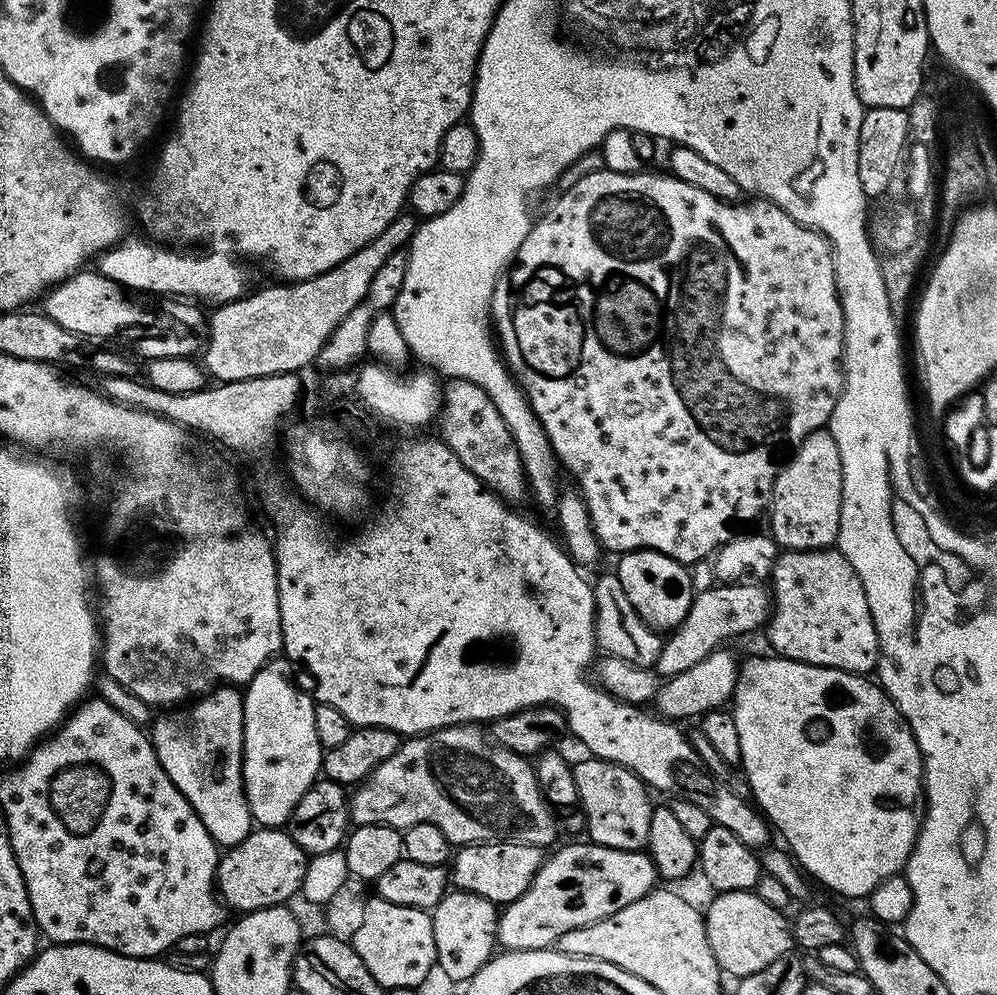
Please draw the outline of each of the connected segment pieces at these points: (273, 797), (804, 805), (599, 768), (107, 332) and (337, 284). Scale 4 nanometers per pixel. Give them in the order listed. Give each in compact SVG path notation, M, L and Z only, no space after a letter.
M273 658L243 689L246 701L244 713L244 791L253 821L262 828L284 828L294 814L294 806L302 802L302 794L310 790L322 772L322 749L318 742L318 730L314 730L313 697L288 681L284 671L290 667L284 658Z
M775 654L768 656L752 656L739 665L736 674L736 690L734 703L730 711L738 726L738 742L740 743L740 759L750 796L758 805L759 811L770 821L771 827L784 835L783 843L787 851L796 858L796 863L813 881L825 884L844 896L860 896L867 898L873 890L886 878L905 871L912 849L916 846L916 836L920 832L920 822L924 818L926 797L924 794L924 757L920 755L920 747L898 710L898 706L875 679L864 674L843 672L833 668L819 668L802 662L785 660Z
M587 758L575 762L572 769L574 782L577 784L577 794L579 803L582 807L582 813L586 821L587 839L593 844L610 846L614 850L634 850L641 851L647 845L648 835L650 834L650 818L654 801L651 800L649 789L639 776L635 776L629 768L622 764L615 764L609 760L598 760Z
M81 270L73 276L68 276L55 288L49 288L42 297L42 311L58 322L58 326L65 327L82 338L92 340L116 340L120 339L124 344L132 344L136 340L136 352L143 358L154 356L195 357L201 351L202 340L196 337L196 320L192 317L191 303L180 298L160 298L157 304L139 304L135 295L129 294L118 282L106 278L99 270Z
M401 211L399 216L392 219L390 226L386 226L386 230L378 234L378 238L366 242L366 246L350 254L346 262L338 262L338 266L314 278L295 282L272 282L276 284L269 288L260 288L257 292L249 291L239 300L213 307L212 317L208 320L208 340L206 336L206 343L202 348L202 367L205 373L211 379L213 376L213 381L229 384L246 378L266 378L287 372L300 374L307 364L315 365L320 347L328 341L330 334L334 334L334 330L338 330L338 322L342 322L342 318L346 318L346 314L350 314L354 306L358 306L368 297L374 274L378 274L378 269L385 264L386 258L390 258L390 254L407 249L417 227L417 217L411 211Z

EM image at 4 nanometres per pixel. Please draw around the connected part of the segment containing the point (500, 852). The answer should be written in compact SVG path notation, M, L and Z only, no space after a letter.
M466 844L450 860L452 880L456 883L453 885L459 891L478 894L497 906L507 906L528 889L545 859L545 849L535 848L532 844Z

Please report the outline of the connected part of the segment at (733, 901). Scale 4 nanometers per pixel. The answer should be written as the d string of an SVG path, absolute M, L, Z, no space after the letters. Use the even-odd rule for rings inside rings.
M755 891L751 892L722 892L711 897L713 900L708 904L708 912L703 913L704 925L706 926L706 934L708 935L708 941L710 942L710 950L714 950L714 958L718 962L721 973L727 974L728 972L733 978L739 978L742 976L749 976L750 974L758 974L758 970L766 970L766 966L770 966L770 962L774 962L778 958L789 955L793 951L794 941L792 939L792 925L789 917L784 917L785 913L781 909L768 905L767 902L762 902L762 898L758 898Z

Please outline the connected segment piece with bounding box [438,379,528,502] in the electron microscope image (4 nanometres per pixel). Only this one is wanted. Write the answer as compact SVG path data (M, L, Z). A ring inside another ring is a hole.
M449 379L441 391L439 424L439 435L444 444L450 446L458 460L478 477L489 491L495 492L506 502L516 502L512 500L527 497L527 476L516 443L498 414L498 408L480 386L466 382L465 379Z

